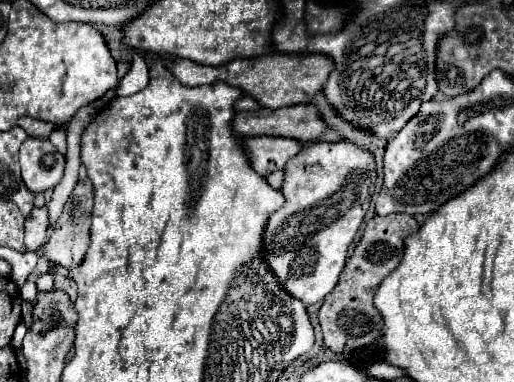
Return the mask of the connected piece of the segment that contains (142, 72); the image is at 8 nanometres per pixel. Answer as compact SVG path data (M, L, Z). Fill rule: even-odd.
M133 50L133 64L131 64L129 74L119 82L117 88L109 90L100 101L111 102L115 98L131 96L131 94L135 94L135 92L139 92L139 90L143 90L147 86L147 82L149 82L149 68L147 68L145 60L143 58L135 58L135 54L137 54L137 50Z

